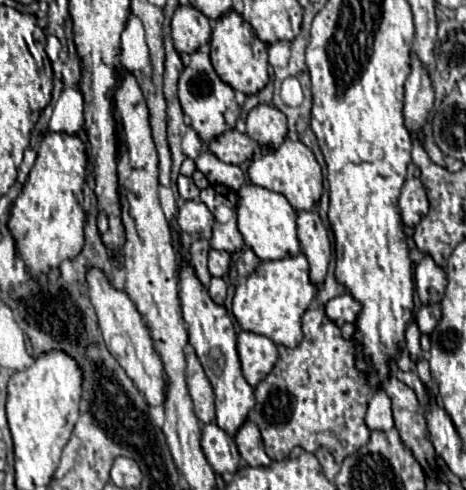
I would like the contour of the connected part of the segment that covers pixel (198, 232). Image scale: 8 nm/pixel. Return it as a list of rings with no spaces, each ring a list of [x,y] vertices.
[[[186,200],[182,204],[182,208],[178,210],[178,228],[188,234],[192,240],[210,240],[212,236],[212,226],[214,226],[214,216],[212,212],[206,208],[206,204],[198,202],[198,200]]]

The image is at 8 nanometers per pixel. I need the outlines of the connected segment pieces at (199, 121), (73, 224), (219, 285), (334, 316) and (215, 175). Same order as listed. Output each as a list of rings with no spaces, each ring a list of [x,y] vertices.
[[[198,50],[190,56],[190,66],[184,68],[178,82],[178,96],[184,114],[190,118],[190,128],[204,140],[210,142],[218,138],[222,132],[236,128],[236,120],[240,116],[240,106],[234,98],[234,90],[220,80],[216,70],[212,68],[210,56],[204,50]]]
[[[46,132],[42,136],[36,162],[30,170],[28,182],[24,184],[20,196],[16,198],[12,210],[8,228],[16,240],[16,248],[20,256],[28,262],[30,274],[38,276],[40,270],[48,270],[58,266],[62,260],[72,258],[78,254],[84,246],[84,178],[86,178],[86,144],[76,134],[62,134],[62,132]]]
[[[212,278],[208,292],[210,292],[210,298],[216,304],[224,304],[224,300],[226,300],[226,282],[222,278]]]
[[[348,292],[330,300],[326,304],[326,314],[330,316],[330,320],[334,320],[338,326],[346,324],[346,322],[354,322],[358,318],[358,312],[360,312],[360,304],[358,300],[354,300]]]
[[[206,152],[206,154],[200,154],[198,160],[196,160],[196,168],[212,182],[212,184],[224,184],[232,190],[238,190],[246,184],[246,178],[242,174],[242,170],[234,164],[226,164],[226,162],[220,162],[214,154]]]

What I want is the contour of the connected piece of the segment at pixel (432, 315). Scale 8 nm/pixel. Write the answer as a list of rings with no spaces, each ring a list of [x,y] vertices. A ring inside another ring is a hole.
[[[424,304],[416,312],[416,324],[422,334],[430,334],[434,330],[434,326],[438,324],[438,314],[440,314],[438,304]]]

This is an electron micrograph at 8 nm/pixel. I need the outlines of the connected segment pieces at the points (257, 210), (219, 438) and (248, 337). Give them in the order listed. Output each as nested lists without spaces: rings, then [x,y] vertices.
[[[246,184],[238,196],[238,230],[244,238],[244,244],[250,246],[260,260],[280,260],[286,256],[296,256],[300,252],[300,242],[296,236],[296,210],[282,194]]]
[[[206,424],[202,428],[202,450],[218,474],[234,474],[240,468],[240,452],[234,444],[234,438],[216,424]]]
[[[240,332],[238,334],[238,356],[242,364],[242,374],[250,386],[264,380],[278,360],[276,344],[260,334]]]

